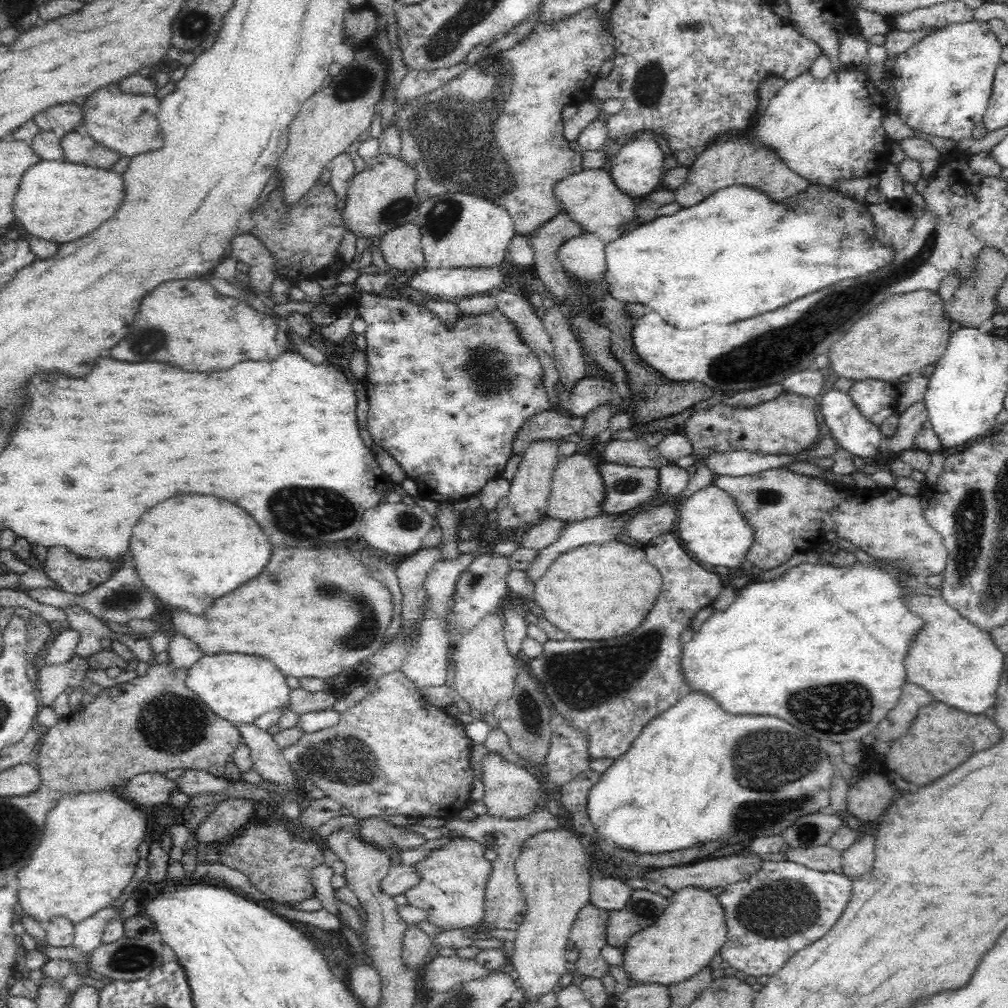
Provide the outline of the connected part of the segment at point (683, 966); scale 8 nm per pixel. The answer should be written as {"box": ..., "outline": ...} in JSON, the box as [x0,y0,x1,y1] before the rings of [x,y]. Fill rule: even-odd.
{"box":[624,886,727,986],"outline":[[[688,886],[674,892],[669,898],[670,904],[665,908],[664,914],[648,928],[634,933],[628,940],[628,952],[624,952],[624,970],[630,978],[640,980],[644,984],[660,984],[668,986],[688,980],[702,967],[708,967],[716,952],[727,940],[727,923],[725,922],[724,909],[720,908],[720,901],[711,890],[699,886]]]}

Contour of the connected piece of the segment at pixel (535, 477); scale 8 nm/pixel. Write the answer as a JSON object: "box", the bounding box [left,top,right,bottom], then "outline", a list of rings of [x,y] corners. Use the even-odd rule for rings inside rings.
{"box":[496,440,558,531],"outline":[[[534,440],[520,455],[517,472],[509,484],[508,504],[497,511],[496,526],[504,531],[520,529],[534,523],[546,512],[546,502],[550,496],[550,484],[555,464],[558,462],[557,440]]]}

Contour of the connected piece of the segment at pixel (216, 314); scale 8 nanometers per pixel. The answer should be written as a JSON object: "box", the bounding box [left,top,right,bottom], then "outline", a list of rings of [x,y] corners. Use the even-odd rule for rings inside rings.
{"box":[110,278,290,372],"outline":[[[186,278],[168,280],[150,292],[142,308],[138,308],[128,336],[110,354],[114,360],[156,360],[176,364],[188,372],[212,372],[244,360],[276,360],[290,349],[286,335],[272,315],[225,297],[202,280]]]}

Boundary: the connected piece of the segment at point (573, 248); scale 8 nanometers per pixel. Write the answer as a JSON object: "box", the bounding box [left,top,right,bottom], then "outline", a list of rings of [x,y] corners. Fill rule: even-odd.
{"box":[556,232,606,282],"outline":[[[583,232],[566,240],[558,248],[556,257],[564,270],[588,282],[598,282],[606,270],[604,242],[594,233]]]}

